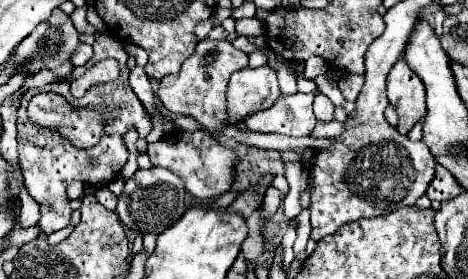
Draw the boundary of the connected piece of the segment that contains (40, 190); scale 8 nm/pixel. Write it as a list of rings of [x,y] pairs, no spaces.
[[[120,67],[120,77],[116,81],[110,83],[110,87],[122,87],[122,91],[126,93],[122,105],[116,103],[116,119],[120,119],[120,127],[118,125],[110,125],[110,135],[102,137],[100,143],[96,147],[90,149],[76,149],[70,147],[70,143],[66,143],[66,139],[62,139],[56,133],[48,133],[46,129],[38,129],[28,121],[27,106],[30,101],[30,91],[26,93],[21,101],[20,109],[18,109],[18,151],[20,151],[20,167],[24,173],[24,183],[28,193],[40,203],[40,221],[38,225],[42,227],[44,233],[54,233],[60,231],[68,225],[72,209],[70,209],[70,199],[66,197],[66,187],[72,181],[82,181],[84,185],[96,187],[100,183],[110,183],[118,177],[118,173],[122,171],[124,163],[128,161],[128,149],[124,145],[124,133],[128,133],[130,129],[138,131],[138,151],[144,153],[146,151],[146,135],[152,129],[152,121],[146,113],[146,109],[142,107],[140,99],[134,95],[134,91],[128,87],[128,67]]]

